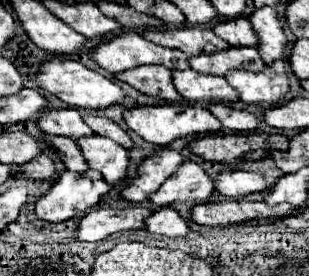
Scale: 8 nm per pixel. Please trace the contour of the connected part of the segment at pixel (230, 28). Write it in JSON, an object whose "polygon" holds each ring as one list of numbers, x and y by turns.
{"polygon":[[234,18,220,22,212,28,222,40,226,40,230,46,256,46,256,34,246,18]]}

